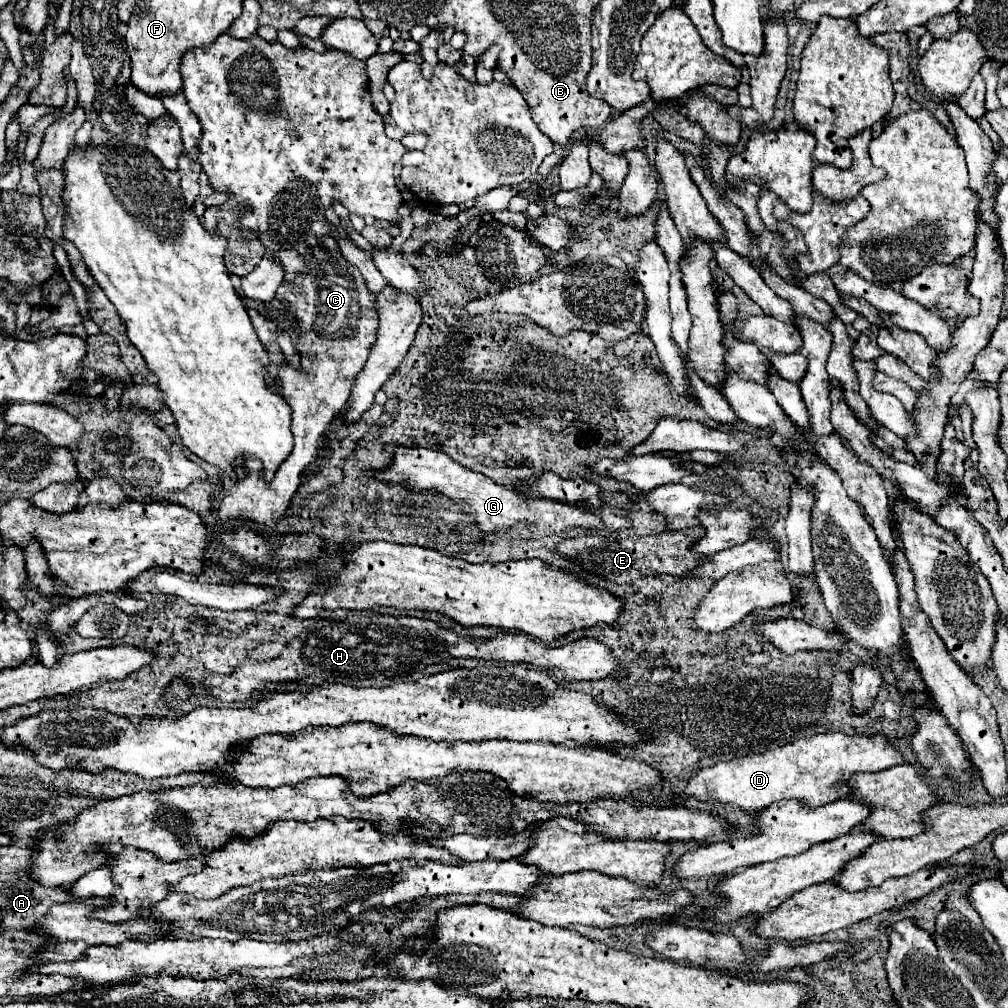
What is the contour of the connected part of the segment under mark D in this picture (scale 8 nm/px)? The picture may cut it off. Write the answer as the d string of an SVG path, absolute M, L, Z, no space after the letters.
M825 732L817 736L805 736L799 738L791 744L785 744L781 748L767 748L767 752L755 752L755 756L743 756L737 760L729 762L719 762L711 768L703 768L697 774L691 776L685 794L697 796L699 800L717 800L717 802L731 802L743 810L751 812L761 812L761 808L767 808L769 804L783 800L783 798L793 798L801 800L805 804L821 806L829 804L837 798L843 798L851 792L849 788L849 778L857 772L879 772L889 766L897 766L903 762L903 756L897 746L889 744L885 734L875 734L875 736L847 736L843 732Z

